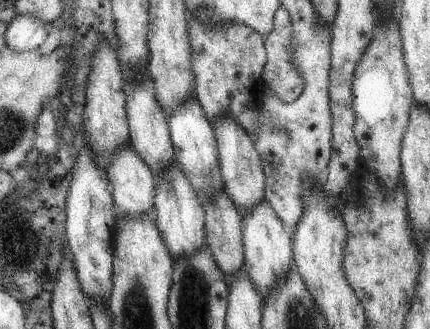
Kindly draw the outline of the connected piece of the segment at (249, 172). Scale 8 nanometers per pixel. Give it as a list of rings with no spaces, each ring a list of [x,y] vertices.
[[[224,115],[211,124],[216,140],[218,167],[222,176],[222,190],[243,216],[264,200],[264,172],[261,159],[254,149],[252,138],[233,117]]]

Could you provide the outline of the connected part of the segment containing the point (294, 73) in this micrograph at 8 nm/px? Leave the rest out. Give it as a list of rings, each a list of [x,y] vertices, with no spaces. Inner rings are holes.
[[[280,6],[272,18],[273,30],[264,37],[266,61],[260,80],[282,103],[294,101],[303,90],[301,73],[290,61],[290,16]]]

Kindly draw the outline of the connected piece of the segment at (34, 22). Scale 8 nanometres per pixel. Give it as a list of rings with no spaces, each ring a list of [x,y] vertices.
[[[23,13],[14,16],[3,33],[6,46],[14,51],[30,51],[45,40],[47,32],[45,24],[35,15]]]

